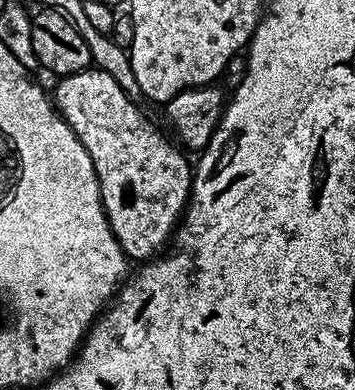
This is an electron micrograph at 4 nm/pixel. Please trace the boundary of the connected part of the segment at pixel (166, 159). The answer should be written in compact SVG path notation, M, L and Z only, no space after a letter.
M88 68L60 77L56 82L59 83L55 86L55 94L53 90L55 109L67 121L69 128L73 128L77 140L85 144L89 160L93 160L105 216L113 236L117 236L117 244L121 244L128 259L150 260L156 257L157 252L162 251L159 249L172 241L191 196L193 166L190 161L187 163L188 155L139 111L140 103L130 98L107 72Z

